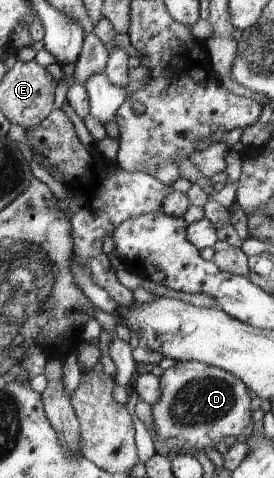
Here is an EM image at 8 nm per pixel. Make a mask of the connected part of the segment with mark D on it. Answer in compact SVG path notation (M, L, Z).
M179 361L159 377L161 396L151 407L155 428L152 432L153 443L160 454L168 453L172 457L173 449L196 449L214 447L216 443L224 441L226 437L240 435L242 429L252 422L254 397L248 393L246 385L239 377L228 373L216 366L206 365L199 361Z

